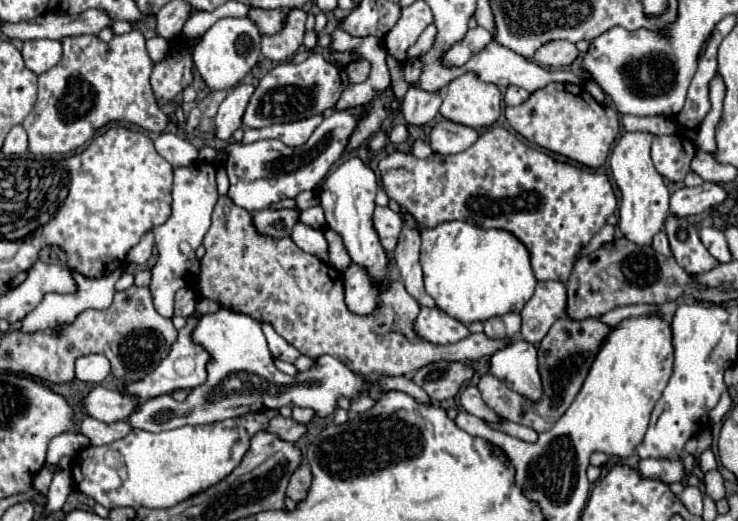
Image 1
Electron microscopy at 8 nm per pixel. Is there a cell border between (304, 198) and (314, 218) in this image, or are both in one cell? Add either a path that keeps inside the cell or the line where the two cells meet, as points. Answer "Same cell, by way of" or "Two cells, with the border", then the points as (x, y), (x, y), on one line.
Two cells, with the border (302, 211), (305, 211), (310, 207), (315, 207), (316, 205), (320, 204)

